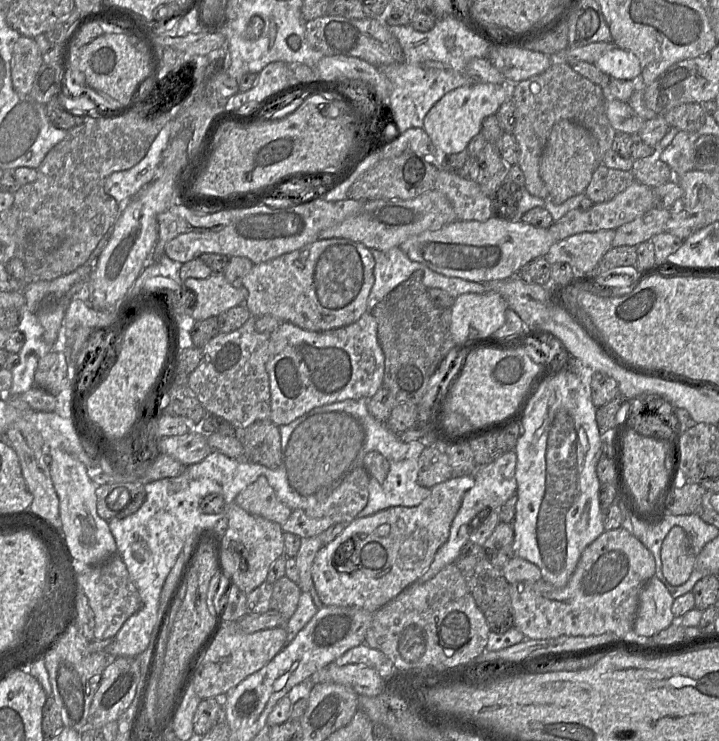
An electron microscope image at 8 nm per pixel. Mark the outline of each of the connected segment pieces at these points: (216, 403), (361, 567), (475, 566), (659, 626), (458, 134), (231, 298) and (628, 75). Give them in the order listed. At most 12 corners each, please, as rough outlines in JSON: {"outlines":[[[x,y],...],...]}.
{"outlines":[[[251,316],[202,348],[188,386],[236,428],[270,420],[270,334]],[[473,475],[357,517],[312,565],[325,606],[375,612],[448,540]],[[469,541],[460,569],[492,632],[514,627],[510,584]],[[655,575],[645,583],[633,636],[652,637],[676,619],[675,598]],[[471,82],[442,96],[422,128],[440,154],[465,150],[511,99],[509,83]],[[223,273],[188,278],[196,322],[244,304]],[[617,46],[594,64],[618,80],[641,74],[638,58]]]}

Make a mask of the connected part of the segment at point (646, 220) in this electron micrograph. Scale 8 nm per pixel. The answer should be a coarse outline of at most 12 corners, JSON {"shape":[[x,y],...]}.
{"shape":[[653,207],[615,229],[613,247],[637,246],[665,231],[670,208]]}

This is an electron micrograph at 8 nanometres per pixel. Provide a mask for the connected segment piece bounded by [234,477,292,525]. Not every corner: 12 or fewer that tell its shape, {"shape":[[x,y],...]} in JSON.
{"shape":[[260,477],[234,503],[250,514],[283,525],[292,509]]}

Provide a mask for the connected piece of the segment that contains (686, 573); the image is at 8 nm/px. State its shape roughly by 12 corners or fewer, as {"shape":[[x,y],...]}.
{"shape":[[680,526],[662,542],[663,575],[684,584],[696,556]]}

